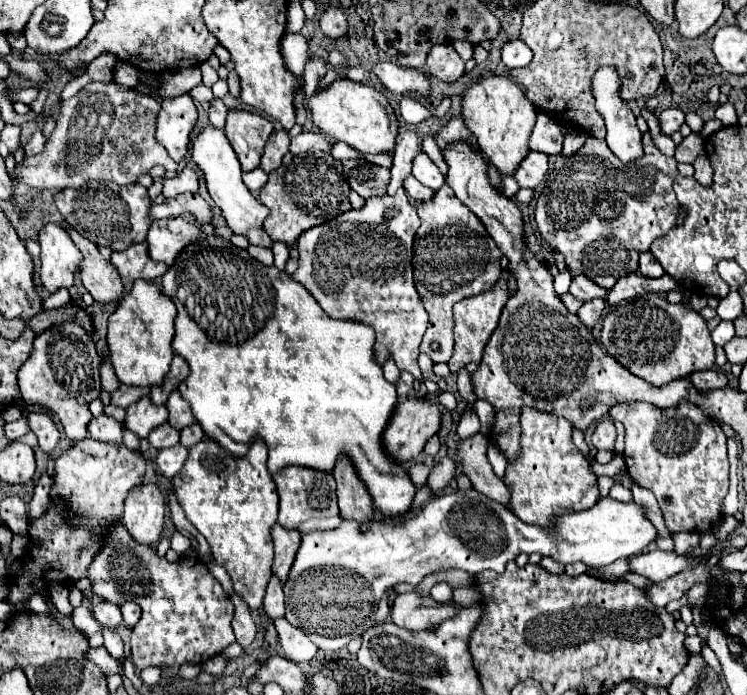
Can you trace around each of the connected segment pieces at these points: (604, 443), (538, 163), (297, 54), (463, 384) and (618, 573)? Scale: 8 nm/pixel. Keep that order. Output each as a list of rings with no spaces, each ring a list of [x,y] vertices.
[[[602,419],[596,425],[596,431],[592,435],[592,445],[596,449],[606,449],[606,451],[614,451],[614,441],[616,441],[616,427],[610,419]]]
[[[530,151],[528,157],[520,163],[520,167],[514,173],[514,179],[518,181],[520,187],[530,187],[534,189],[546,175],[548,171],[548,155],[540,151]]]
[[[286,33],[282,39],[282,55],[284,55],[290,71],[294,75],[302,75],[308,59],[310,59],[306,37],[302,33]]]
[[[464,369],[458,373],[458,391],[460,391],[460,395],[462,395],[462,399],[465,401],[476,401],[478,399],[476,395],[472,395],[470,375]]]
[[[618,559],[616,563],[610,563],[610,565],[602,565],[598,567],[598,573],[604,577],[604,579],[622,579],[626,573],[630,573],[630,561],[628,559]]]

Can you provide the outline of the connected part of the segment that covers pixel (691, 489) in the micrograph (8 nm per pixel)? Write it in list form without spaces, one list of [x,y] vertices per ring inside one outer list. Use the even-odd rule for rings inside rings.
[[[688,399],[666,409],[642,401],[622,403],[610,407],[608,415],[626,429],[624,461],[628,475],[656,495],[668,529],[672,533],[714,531],[722,521],[722,501],[728,493],[724,431]]]

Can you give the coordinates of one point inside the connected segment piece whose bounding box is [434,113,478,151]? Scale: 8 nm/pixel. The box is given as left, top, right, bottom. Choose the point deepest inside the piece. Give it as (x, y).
(455, 130)

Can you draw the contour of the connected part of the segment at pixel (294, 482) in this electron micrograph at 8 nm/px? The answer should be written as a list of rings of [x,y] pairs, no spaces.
[[[286,467],[280,475],[272,477],[280,495],[280,515],[278,523],[286,529],[298,529],[300,523],[312,517],[334,517],[338,515],[336,505],[336,483],[332,475],[322,471],[310,471],[306,467]]]

